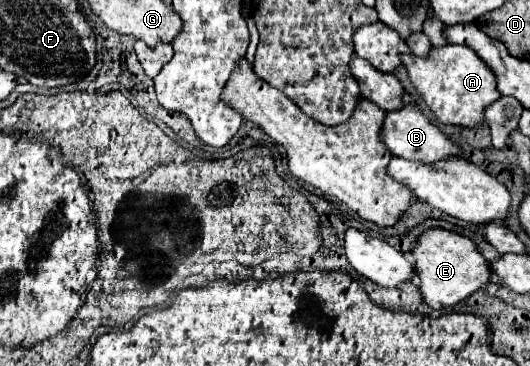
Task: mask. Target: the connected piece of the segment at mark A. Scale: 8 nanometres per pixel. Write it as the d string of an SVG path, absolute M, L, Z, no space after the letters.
M447 44L441 48L433 48L427 58L419 58L413 54L405 54L401 58L413 86L419 90L419 94L435 112L441 124L455 124L467 128L479 128L487 124L483 110L491 106L493 100L501 98L501 92L497 90L493 70L471 48Z

